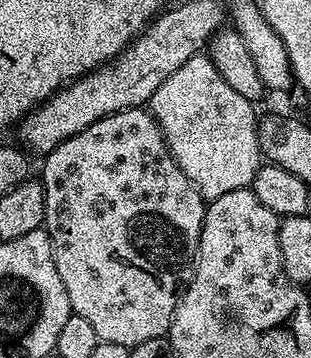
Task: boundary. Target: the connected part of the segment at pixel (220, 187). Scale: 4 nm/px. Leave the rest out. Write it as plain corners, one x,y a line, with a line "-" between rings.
203,53
193,56
178,71
155,91
149,104
150,113
160,123
160,129
165,135
169,150
205,200
210,201
228,191
248,188
254,175
263,163
263,154
258,145
257,123
254,104
244,99
239,91
234,91
223,77
210,58

